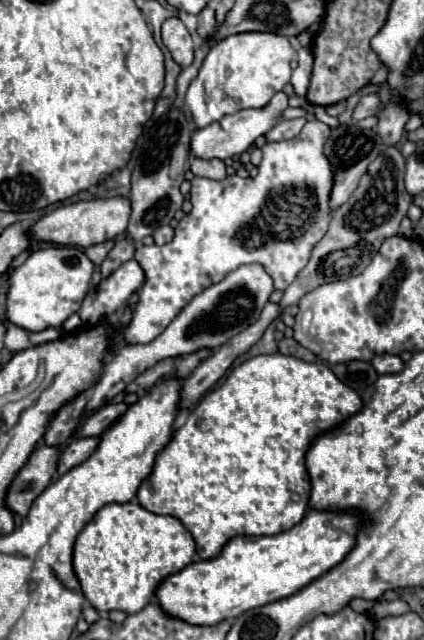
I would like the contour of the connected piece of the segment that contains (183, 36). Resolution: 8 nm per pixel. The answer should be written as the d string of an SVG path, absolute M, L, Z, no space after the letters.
M170 17L162 23L162 43L180 67L188 67L192 63L194 41L178 17Z

